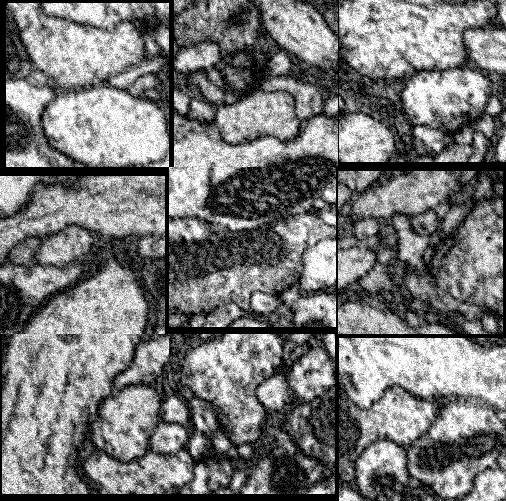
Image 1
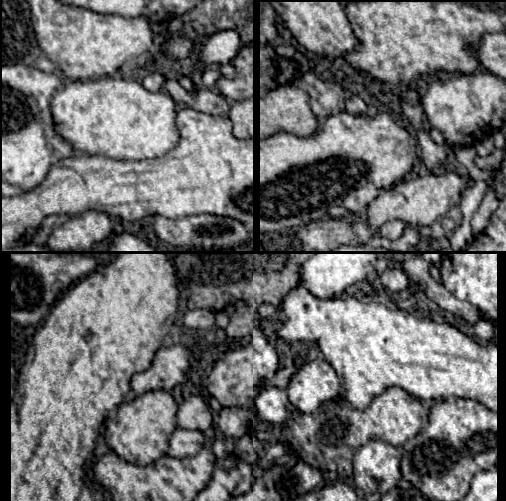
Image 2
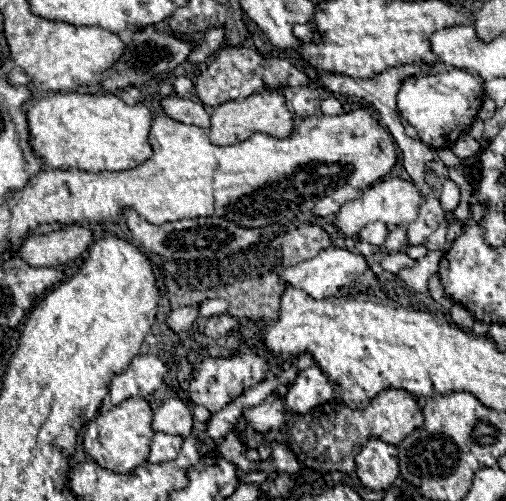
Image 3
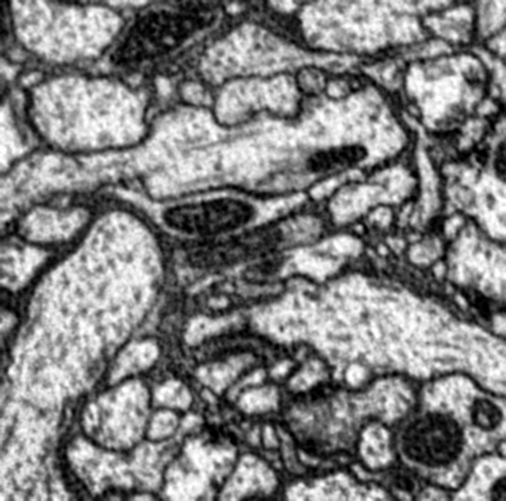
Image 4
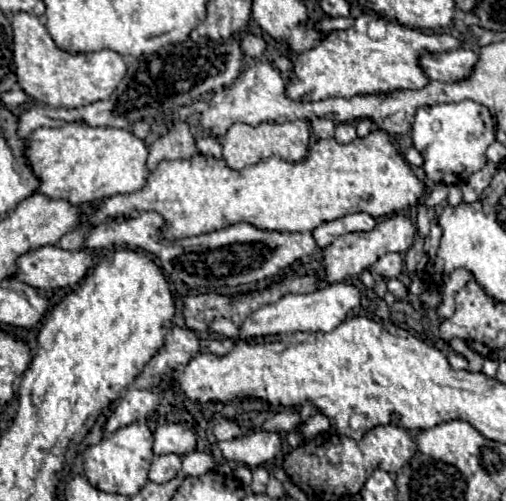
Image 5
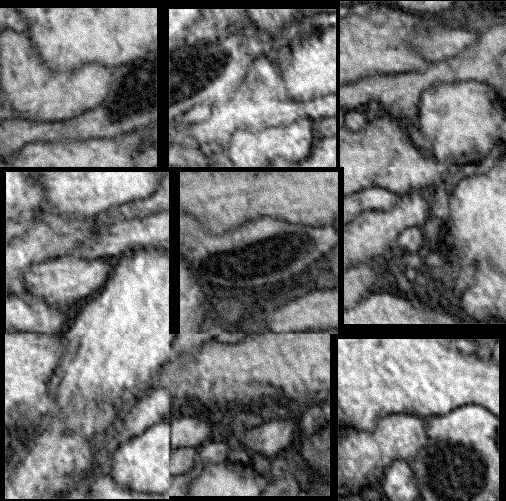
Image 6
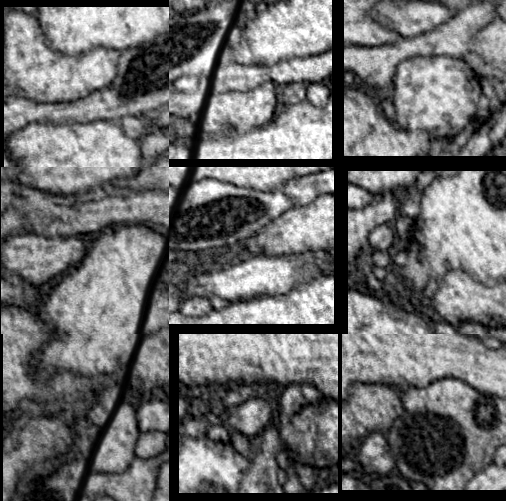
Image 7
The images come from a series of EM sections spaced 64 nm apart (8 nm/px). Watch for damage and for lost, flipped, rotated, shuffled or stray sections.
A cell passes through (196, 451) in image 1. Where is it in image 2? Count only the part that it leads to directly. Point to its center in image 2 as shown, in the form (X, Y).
(222, 448)

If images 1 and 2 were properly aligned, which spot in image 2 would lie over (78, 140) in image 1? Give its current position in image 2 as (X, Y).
(91, 127)

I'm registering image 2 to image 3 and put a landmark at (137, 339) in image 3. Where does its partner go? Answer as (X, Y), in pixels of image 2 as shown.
(159, 334)

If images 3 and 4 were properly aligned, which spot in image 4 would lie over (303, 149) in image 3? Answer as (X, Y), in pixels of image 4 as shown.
(309, 129)

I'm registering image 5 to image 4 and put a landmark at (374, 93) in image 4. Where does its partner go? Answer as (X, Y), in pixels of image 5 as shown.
(382, 140)

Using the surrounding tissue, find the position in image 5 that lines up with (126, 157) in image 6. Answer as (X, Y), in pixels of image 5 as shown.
(131, 149)

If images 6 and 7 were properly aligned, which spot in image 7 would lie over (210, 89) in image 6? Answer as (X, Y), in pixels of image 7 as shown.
(198, 58)

